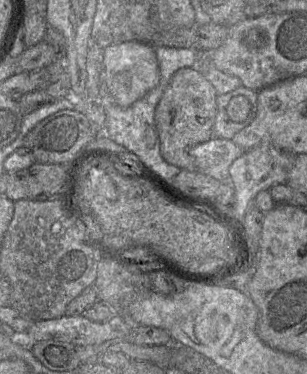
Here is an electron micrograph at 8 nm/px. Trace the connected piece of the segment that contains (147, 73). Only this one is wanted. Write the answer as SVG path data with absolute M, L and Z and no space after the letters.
M130 41L103 49L102 82L116 104L129 107L159 82L160 71L154 47L145 42Z

